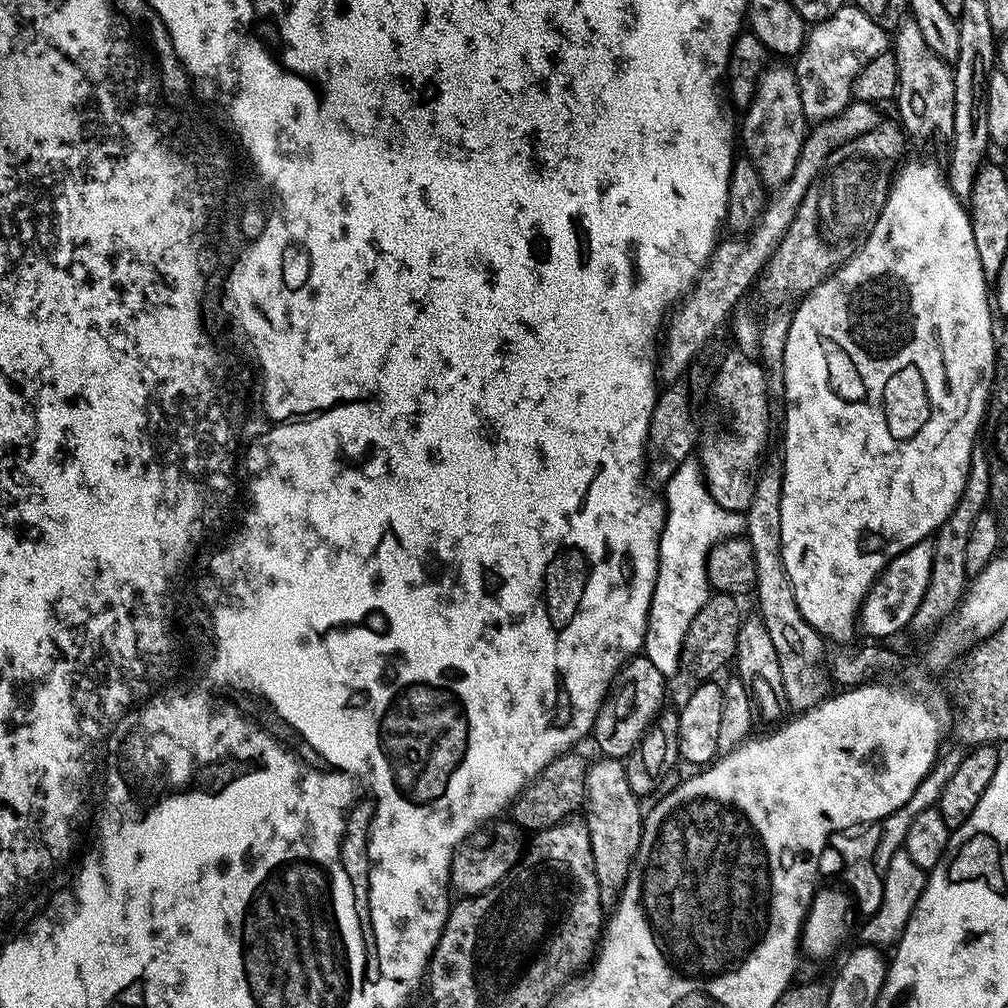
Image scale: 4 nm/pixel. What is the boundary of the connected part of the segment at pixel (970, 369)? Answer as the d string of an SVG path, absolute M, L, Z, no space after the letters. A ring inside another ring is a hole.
M912 160L909 164L901 163L894 179L891 181L888 189L888 197L878 214L878 222L874 222L874 230L870 230L868 237L864 239L864 244L855 252L841 268L837 268L831 276L821 281L818 287L813 288L799 301L800 304L792 312L792 321L790 330L786 334L786 354L784 355L784 391L782 399L784 404L784 457L782 463L784 466L784 481L782 482L782 562L786 566L786 574L792 583L794 598L798 602L798 610L802 610L802 618L814 626L814 630L819 632L821 637L827 638L832 642L848 642L852 635L858 632L858 613L860 604L864 600L865 594L870 590L870 586L876 577L883 572L888 561L893 560L898 554L902 554L910 546L914 546L919 540L925 540L933 535L935 529L940 527L941 522L948 517L950 510L958 502L962 490L966 486L966 478L970 470L970 458L972 457L973 448L977 447L976 431L981 431L982 425L986 420L986 409L990 399L990 389L993 379L996 375L996 338L997 333L992 332L992 316L994 317L994 308L990 303L990 284L984 278L982 262L978 262L978 246L974 246L974 230L972 229L972 220L968 217L968 209L950 190L947 179L942 175L942 168L936 164L931 164L928 160Z

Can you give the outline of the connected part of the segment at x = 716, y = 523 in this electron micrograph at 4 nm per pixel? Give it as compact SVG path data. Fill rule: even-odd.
M694 458L684 460L670 479L664 482L665 519L658 550L658 574L648 611L648 625L643 655L666 678L681 671L680 652L684 649L686 630L694 614L702 610L710 595L708 555L718 541L741 535L746 528L743 513L718 506L704 483L703 469Z

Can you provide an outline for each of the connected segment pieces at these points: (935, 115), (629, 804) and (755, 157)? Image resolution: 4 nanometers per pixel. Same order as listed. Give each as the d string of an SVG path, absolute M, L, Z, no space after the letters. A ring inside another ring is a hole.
M904 18L895 25L890 36L890 50L896 55L896 66L898 74L898 86L894 97L894 105L900 111L899 123L905 133L913 132L916 136L928 140L935 132L950 134L954 130L954 74L953 65L949 61L943 60L930 46L926 46L922 34L925 29L919 20Z
M599 758L588 764L588 772L584 775L584 803L582 805L582 819L588 826L590 834L590 846L594 854L594 870L600 883L601 893L605 897L612 898L619 893L624 879L632 869L632 860L636 856L636 851L640 845L640 829L642 827L641 801L630 790L630 780L626 778L624 769L625 761L620 758Z
M784 62L765 67L756 83L750 106L744 116L744 148L747 159L754 162L765 189L775 190L785 184L798 166L798 154L804 145L806 121L802 110L802 94L798 90L795 71Z

